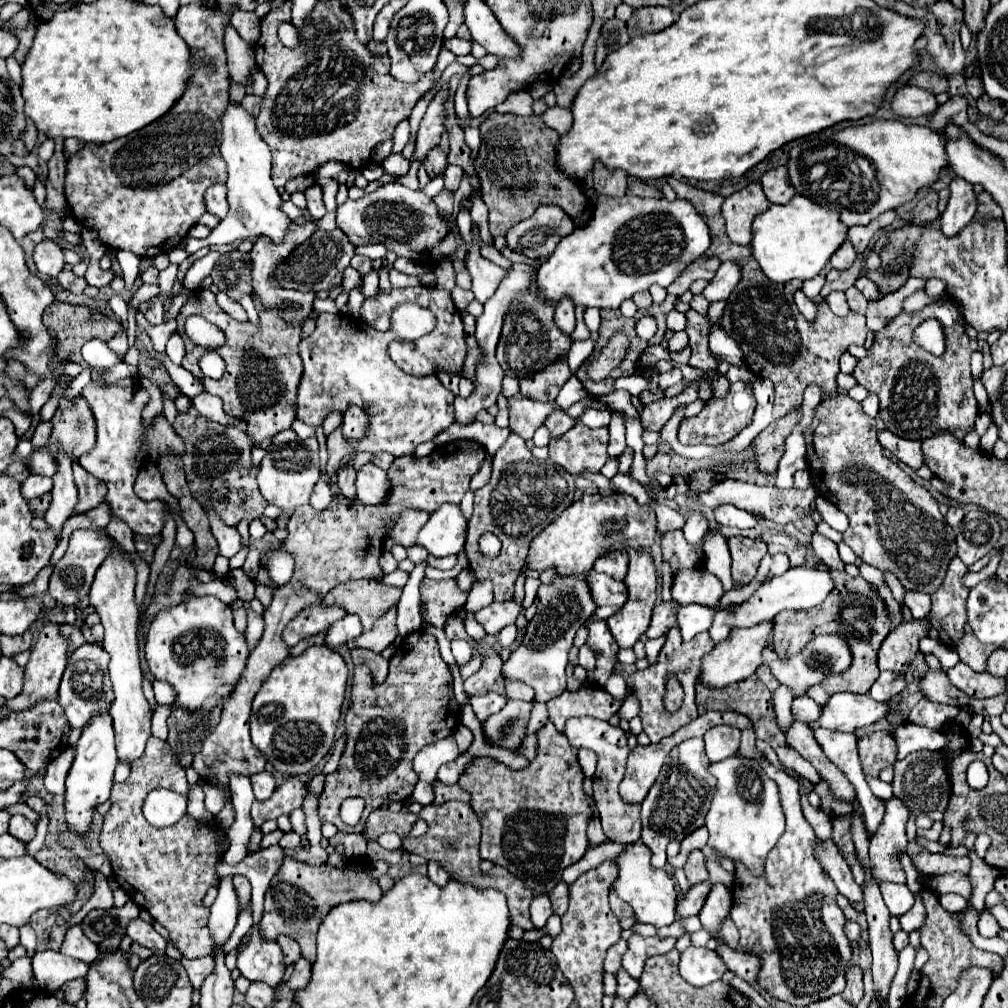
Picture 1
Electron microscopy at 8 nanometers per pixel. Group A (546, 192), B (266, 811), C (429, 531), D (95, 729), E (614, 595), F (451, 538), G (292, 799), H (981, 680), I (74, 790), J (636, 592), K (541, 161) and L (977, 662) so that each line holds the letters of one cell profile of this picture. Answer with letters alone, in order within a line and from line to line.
A K
B G
C F
D I
E
H
J
L

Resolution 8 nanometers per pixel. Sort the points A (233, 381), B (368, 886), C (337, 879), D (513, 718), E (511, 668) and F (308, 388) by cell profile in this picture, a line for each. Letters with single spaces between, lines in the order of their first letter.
A
B C
D
E
F

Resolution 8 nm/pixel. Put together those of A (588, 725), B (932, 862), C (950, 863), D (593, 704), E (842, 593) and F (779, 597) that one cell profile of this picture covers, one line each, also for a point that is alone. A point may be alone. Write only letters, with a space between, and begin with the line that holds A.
A
B C
D
E
F

